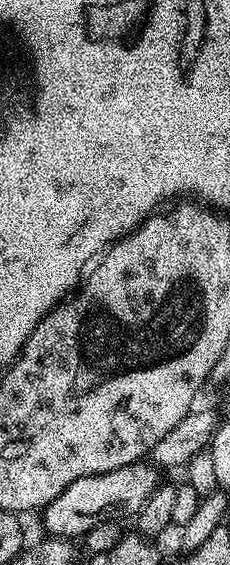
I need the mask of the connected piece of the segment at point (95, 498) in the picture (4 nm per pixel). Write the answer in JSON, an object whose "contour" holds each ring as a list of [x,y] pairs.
{"contour":[[[136,461],[133,465],[118,467],[114,471],[106,471],[102,475],[86,475],[82,479],[74,479],[58,499],[54,499],[44,510],[44,529],[49,538],[63,537],[65,539],[83,538],[90,527],[98,527],[98,523],[107,521],[127,522],[135,518],[136,512],[150,499],[156,486],[161,484],[157,466],[144,461]]]}

